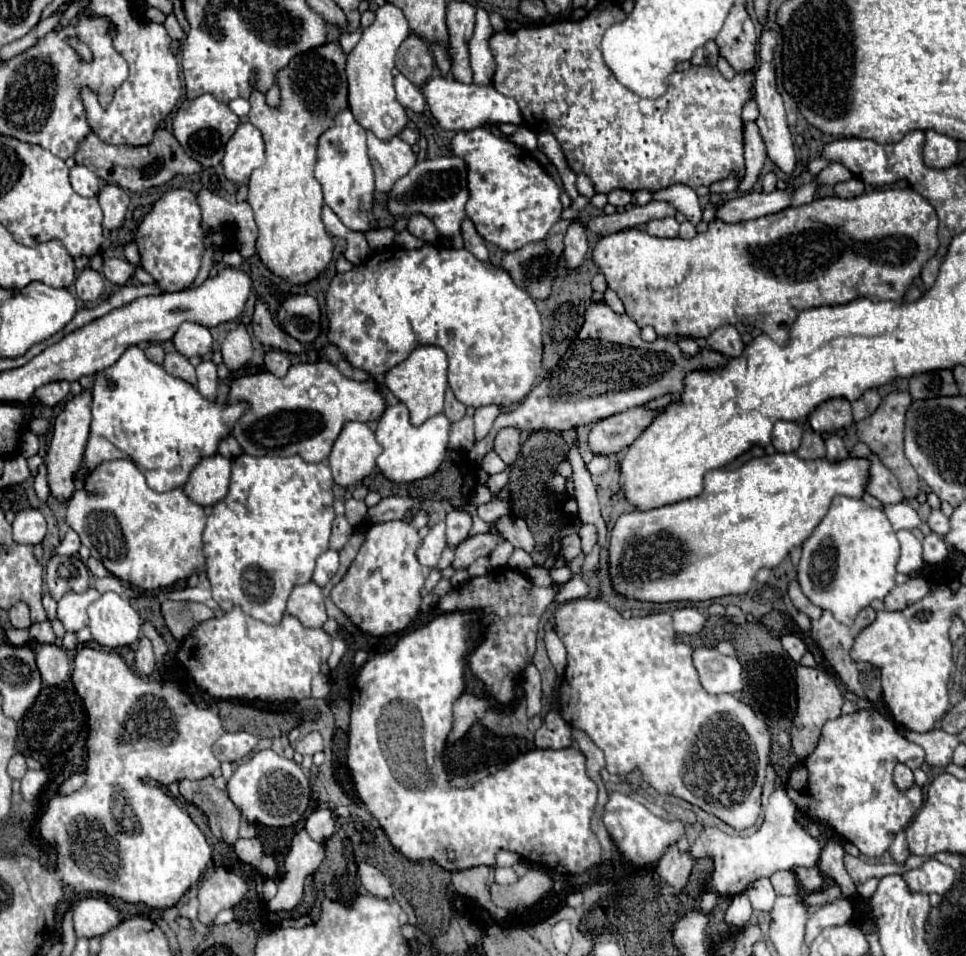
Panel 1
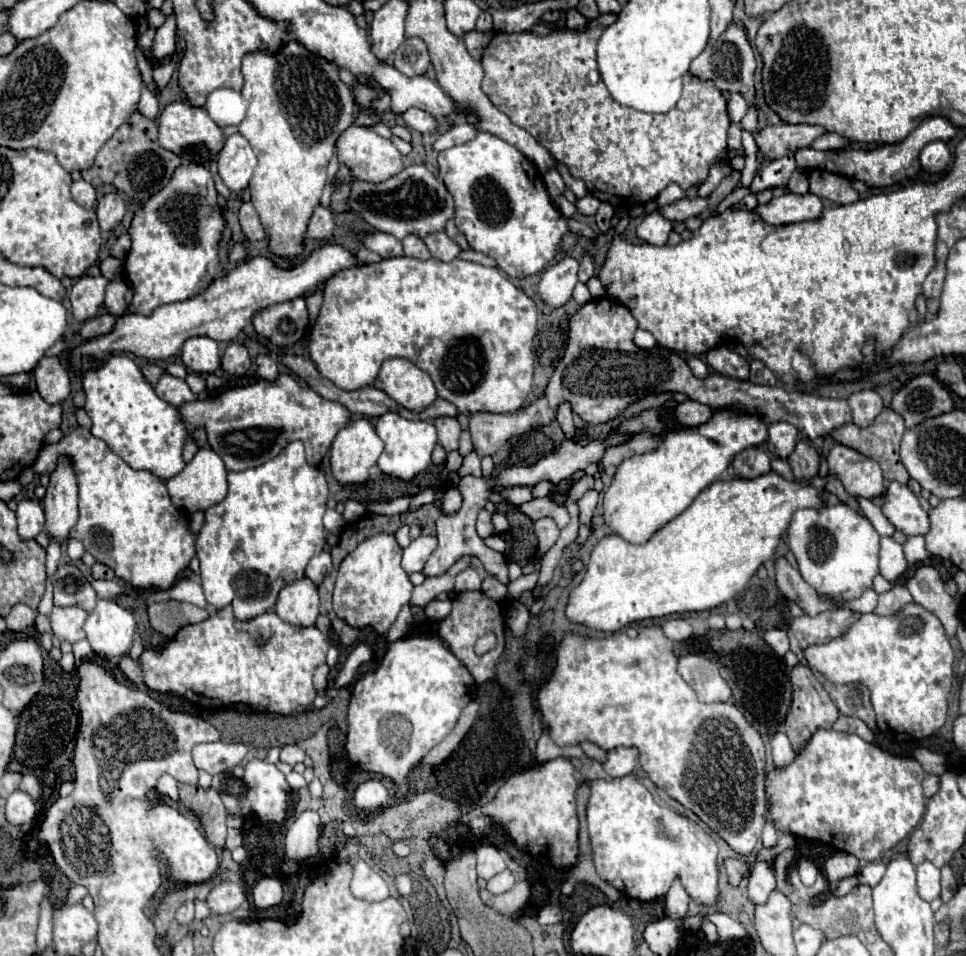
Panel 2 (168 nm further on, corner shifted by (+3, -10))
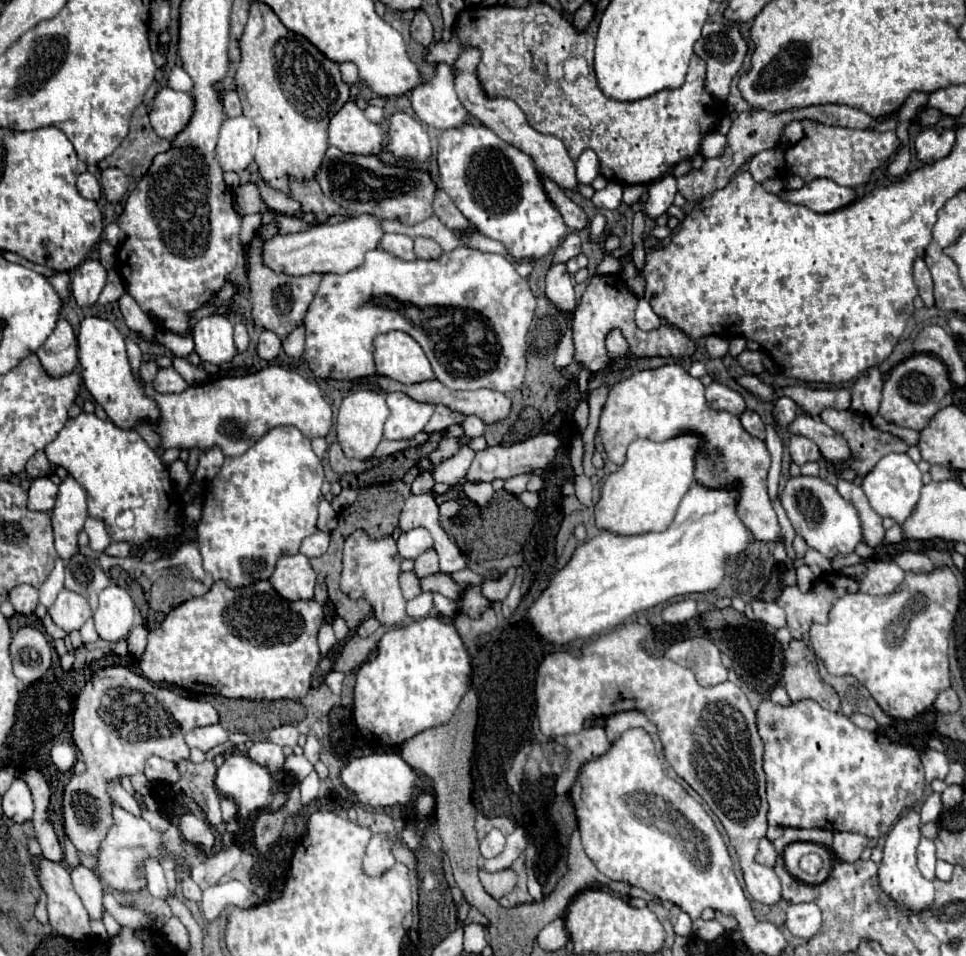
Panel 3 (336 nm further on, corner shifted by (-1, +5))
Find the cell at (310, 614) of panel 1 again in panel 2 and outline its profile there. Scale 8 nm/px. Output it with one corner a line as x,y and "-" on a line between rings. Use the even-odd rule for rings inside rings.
309,578
283,586
275,602
275,612
287,624
313,626
319,616
317,586

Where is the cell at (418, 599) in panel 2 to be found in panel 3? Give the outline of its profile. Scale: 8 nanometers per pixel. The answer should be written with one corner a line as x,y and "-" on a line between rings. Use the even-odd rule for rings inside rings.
413,571
411,573
401,573
399,583
401,583
405,599
413,599
413,597
417,597
421,593
421,579

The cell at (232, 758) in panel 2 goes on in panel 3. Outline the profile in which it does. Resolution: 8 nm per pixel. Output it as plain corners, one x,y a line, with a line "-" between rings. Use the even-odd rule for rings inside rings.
207,725
207,727
199,727
199,729
193,729
191,733
187,733
187,745
197,747
203,753
207,753
213,747
223,745
227,741
229,741
229,731
223,729
221,725

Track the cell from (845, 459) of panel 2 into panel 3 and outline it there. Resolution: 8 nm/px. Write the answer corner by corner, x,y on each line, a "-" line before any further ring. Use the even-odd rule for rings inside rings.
797,415
797,419
787,427
789,433
805,435
811,441
817,443
823,457
831,463
845,463
855,459
851,447
847,445
845,437
835,433
831,427
827,427
823,421
815,421
809,415

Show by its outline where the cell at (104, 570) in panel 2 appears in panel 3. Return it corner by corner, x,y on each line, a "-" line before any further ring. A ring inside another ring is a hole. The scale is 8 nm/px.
111,543
105,549
105,553
111,555
111,557
127,557
129,551
131,551
131,545
127,545
127,543

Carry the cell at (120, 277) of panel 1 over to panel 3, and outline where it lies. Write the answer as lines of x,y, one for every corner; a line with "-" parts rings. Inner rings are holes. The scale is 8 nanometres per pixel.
127,291
119,297
119,307
121,307
123,319
125,319
125,323
129,325
131,331
135,331
143,339
155,337
155,327
153,327
151,319
139,309
137,301

